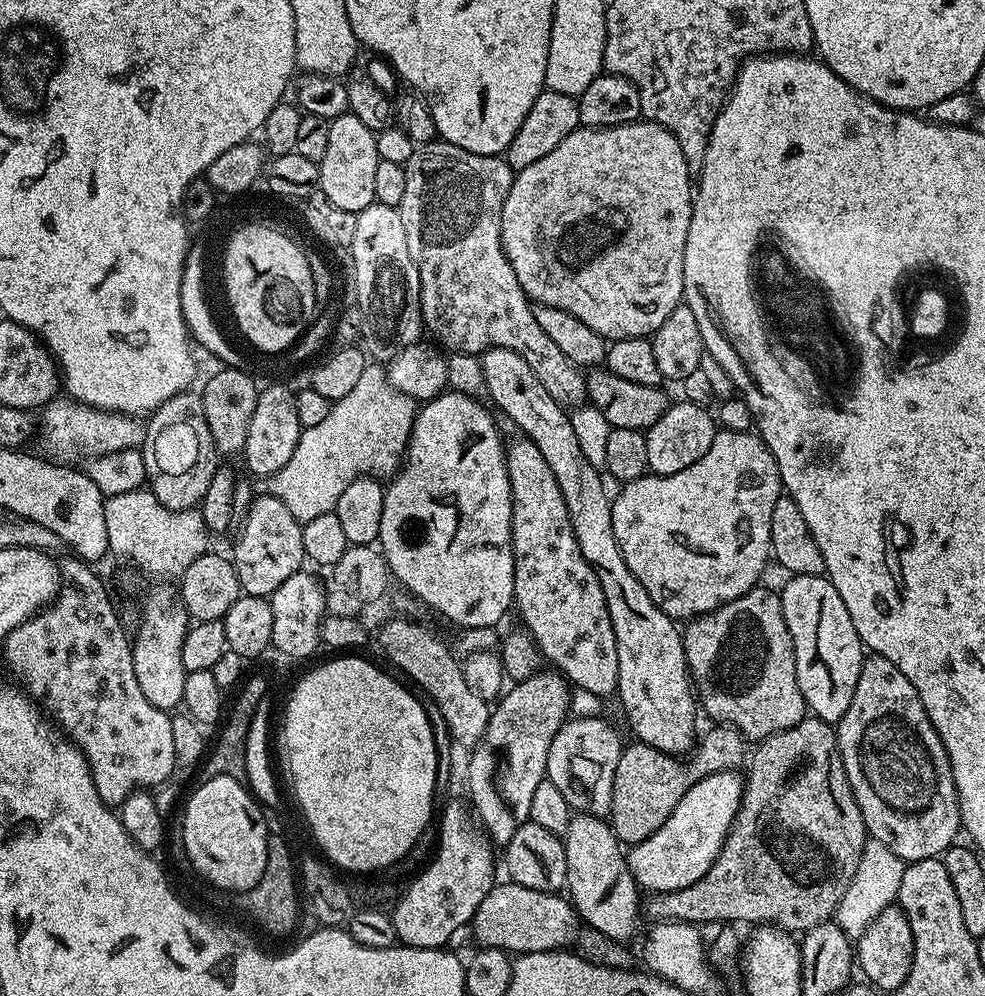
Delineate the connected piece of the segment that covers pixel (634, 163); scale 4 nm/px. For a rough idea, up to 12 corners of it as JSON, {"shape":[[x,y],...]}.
{"shape":[[670,130],[571,132],[515,173],[502,246],[605,341],[684,299]]}

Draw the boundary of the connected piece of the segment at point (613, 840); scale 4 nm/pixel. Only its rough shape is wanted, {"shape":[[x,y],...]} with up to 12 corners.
{"shape":[[573,815],[567,895],[589,929],[623,942],[642,892],[611,823]]}

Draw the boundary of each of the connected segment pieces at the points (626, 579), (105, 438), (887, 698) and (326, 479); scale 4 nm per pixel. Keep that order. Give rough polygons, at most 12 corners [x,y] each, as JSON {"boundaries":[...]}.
{"boundaries":[[[509,348],[484,390],[546,458],[618,646],[637,741],[698,740],[684,637],[630,574],[571,415]],[[71,398],[39,416],[60,458],[140,448],[145,425]],[[869,655],[835,729],[869,837],[905,862],[962,832],[946,746]],[[365,363],[267,481],[301,526],[391,478],[417,401]]]}

